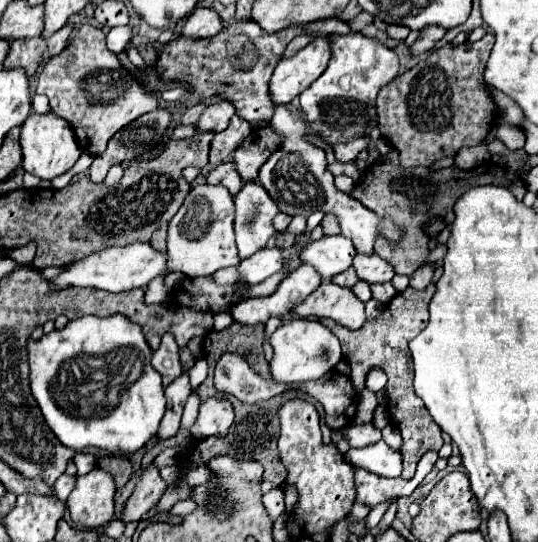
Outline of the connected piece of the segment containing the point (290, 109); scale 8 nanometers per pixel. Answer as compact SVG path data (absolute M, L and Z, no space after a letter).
M293 104L275 106L275 114L271 118L271 128L283 138L283 146L261 166L259 170L259 184L275 198L275 204L281 212L289 216L311 216L317 210L325 210L337 216L343 236L349 238L359 254L373 254L375 238L383 236L389 240L389 244L397 244L403 238L403 228L395 226L389 218L379 218L375 212L367 210L357 202L355 198L349 198L349 194L337 192L333 184L333 174L327 172L327 160L325 152L321 148L315 148L305 138L305 122L301 118L301 112L295 110Z

